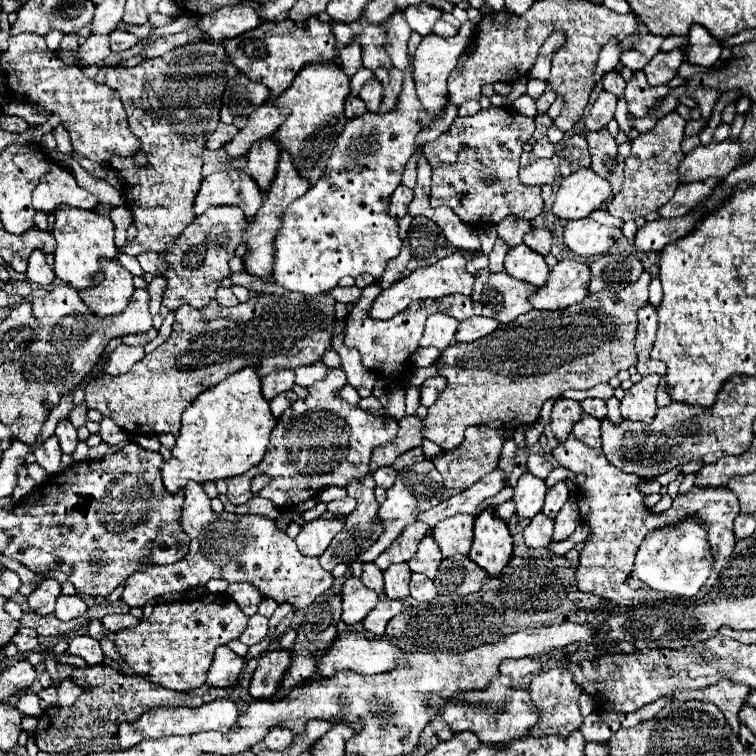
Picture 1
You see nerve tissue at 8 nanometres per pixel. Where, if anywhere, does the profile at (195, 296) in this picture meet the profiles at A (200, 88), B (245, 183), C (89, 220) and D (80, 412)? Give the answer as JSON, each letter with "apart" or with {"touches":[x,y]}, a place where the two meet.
{"A":{"touches":[178,235]},"B":{"touches":[227,206]},"C":"apart","D":"apart"}

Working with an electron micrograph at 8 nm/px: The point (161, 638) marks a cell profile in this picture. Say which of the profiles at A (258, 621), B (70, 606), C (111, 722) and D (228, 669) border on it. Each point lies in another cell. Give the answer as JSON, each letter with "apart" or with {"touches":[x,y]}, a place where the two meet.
{"A":{"touches":[244,628]},"B":"apart","C":{"touches":[162,685]},"D":{"touches":[211,663]}}

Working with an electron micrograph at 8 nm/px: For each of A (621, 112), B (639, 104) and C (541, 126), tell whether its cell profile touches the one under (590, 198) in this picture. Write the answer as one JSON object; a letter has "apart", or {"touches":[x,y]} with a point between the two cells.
{"A":"apart","B":"apart","C":"apart"}

